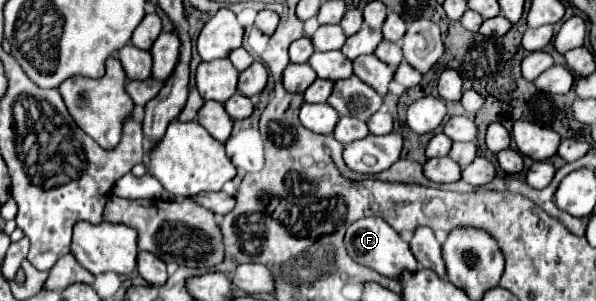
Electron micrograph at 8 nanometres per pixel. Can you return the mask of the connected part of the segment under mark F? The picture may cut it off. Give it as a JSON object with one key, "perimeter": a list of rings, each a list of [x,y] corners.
{"perimeter":[[[362,218],[362,220],[354,222],[354,224],[348,228],[348,232],[346,232],[344,244],[346,244],[348,254],[350,254],[356,262],[360,262],[360,264],[364,264],[364,266],[376,270],[378,274],[382,274],[382,276],[386,276],[386,278],[400,280],[402,272],[416,272],[416,270],[418,270],[418,264],[416,264],[416,258],[414,258],[412,252],[410,252],[410,246],[408,246],[408,244],[400,238],[400,234],[398,234],[392,226],[388,226],[382,218]]]}

